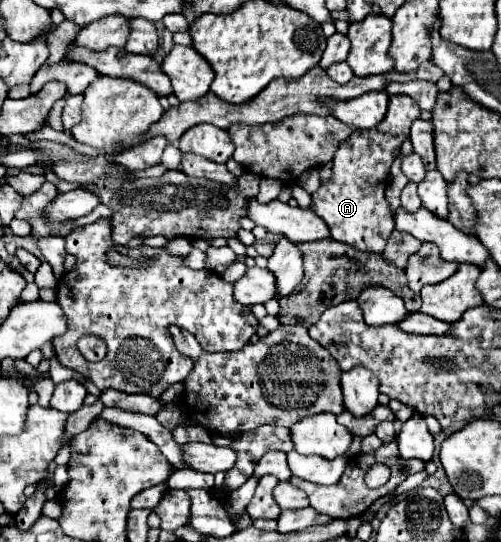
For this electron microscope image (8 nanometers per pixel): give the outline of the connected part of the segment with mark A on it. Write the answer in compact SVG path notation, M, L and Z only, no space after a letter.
M391 96L389 110L375 130L355 132L339 150L333 160L333 178L323 182L313 194L311 210L319 214L337 242L349 244L361 252L383 252L389 234L393 232L391 208L385 200L385 182L393 164L393 152L403 144L409 134L411 122L419 118L419 106L409 96Z

